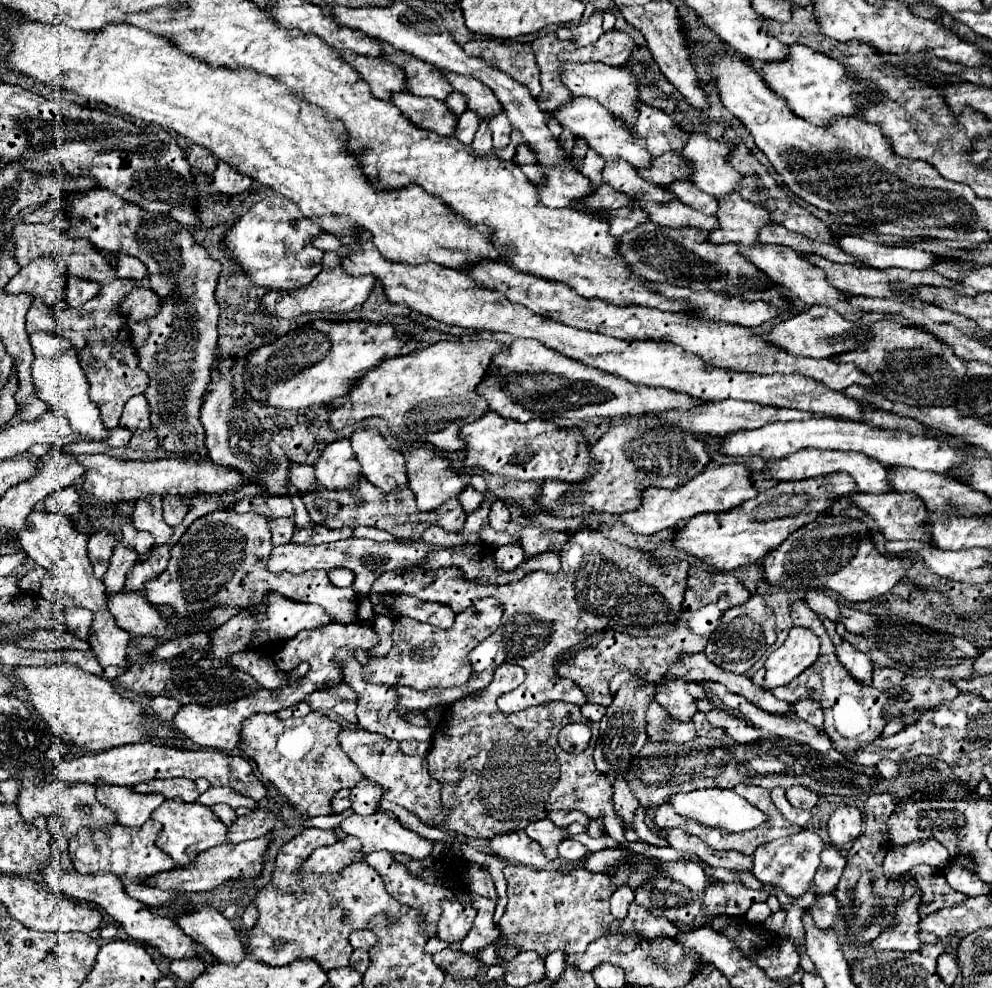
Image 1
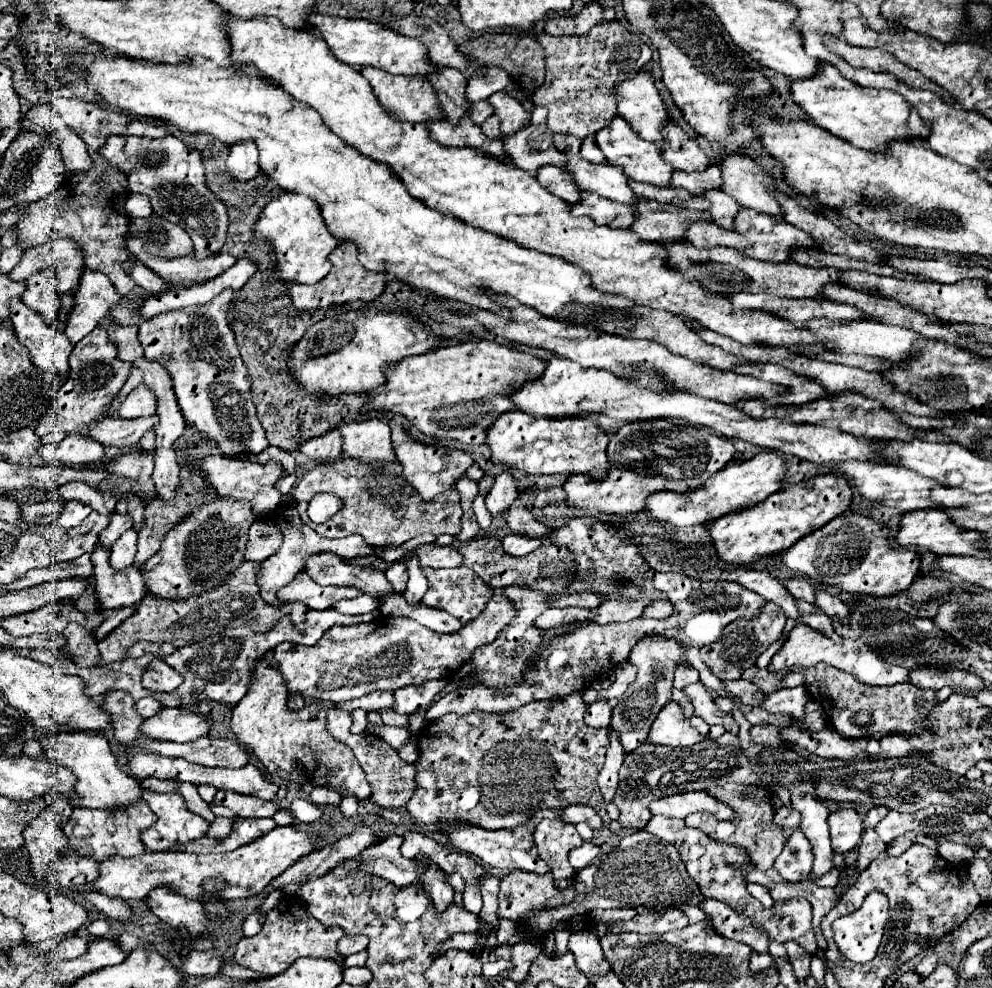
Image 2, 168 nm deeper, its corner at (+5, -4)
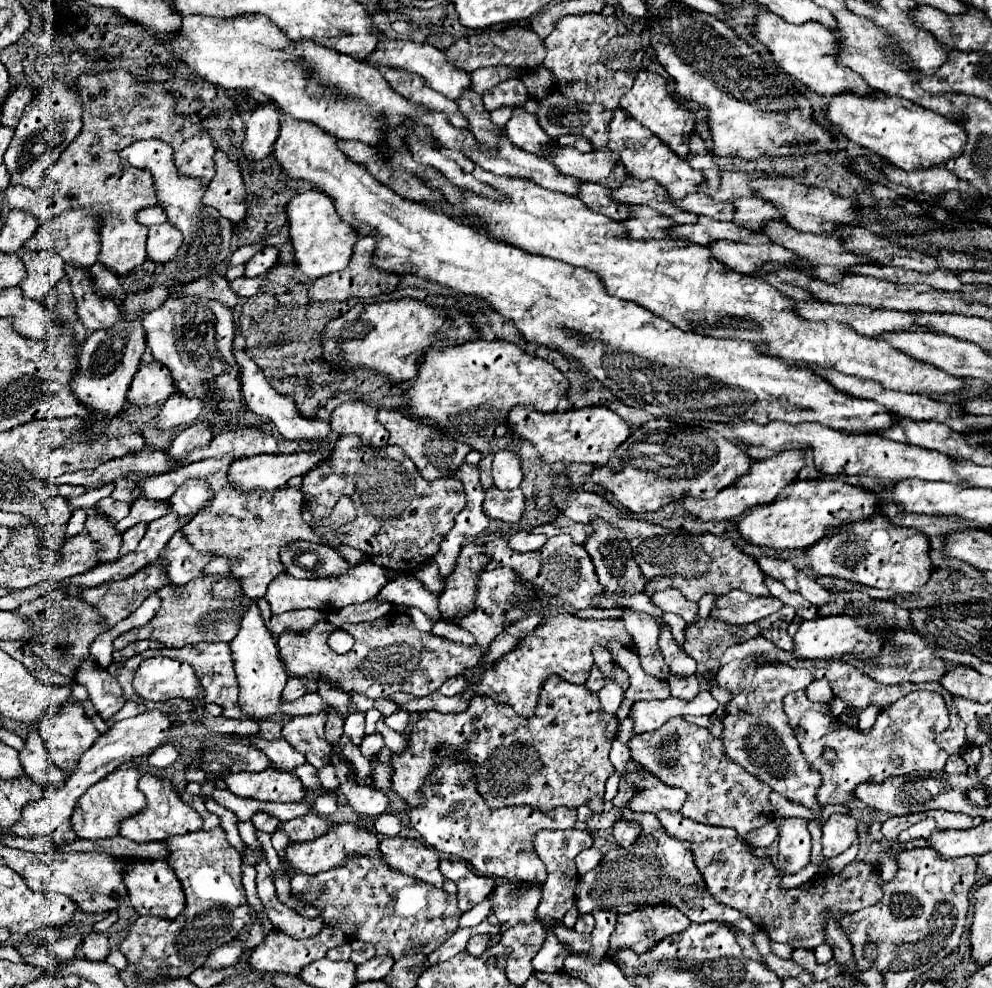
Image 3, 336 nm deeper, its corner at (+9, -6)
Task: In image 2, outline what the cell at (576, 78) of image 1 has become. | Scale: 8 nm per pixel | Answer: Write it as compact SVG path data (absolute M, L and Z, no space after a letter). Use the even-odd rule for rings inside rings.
M639 72L635 78L617 86L619 106L617 112L625 118L643 140L659 142L661 128L669 122L665 102L655 86L655 78L649 72Z

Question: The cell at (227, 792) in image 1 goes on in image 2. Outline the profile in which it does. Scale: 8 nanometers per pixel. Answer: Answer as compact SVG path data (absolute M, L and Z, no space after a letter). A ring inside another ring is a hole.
M217 792L213 802L231 808L239 818L265 818L281 810L281 806L275 802L259 800L257 796L239 796L237 792Z

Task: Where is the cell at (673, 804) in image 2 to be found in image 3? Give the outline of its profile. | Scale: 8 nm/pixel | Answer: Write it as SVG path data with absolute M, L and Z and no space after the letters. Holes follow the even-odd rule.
M639 772L639 774L629 774L621 776L627 780L631 786L635 786L639 792L631 800L629 808L633 812L643 812L643 814L659 814L661 810L667 810L671 814L679 812L685 804L685 792L681 788L671 788L665 786L659 778L651 776L649 772Z

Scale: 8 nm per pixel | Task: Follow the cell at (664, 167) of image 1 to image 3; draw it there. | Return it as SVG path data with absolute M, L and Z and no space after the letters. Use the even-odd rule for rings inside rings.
M721 172L719 174L719 188L717 190L711 190L705 184L699 184L697 192L705 192L715 202L733 202L737 198L745 198L745 196L753 196L755 194L747 186L747 182L751 178L755 178L755 174L747 174L747 172Z

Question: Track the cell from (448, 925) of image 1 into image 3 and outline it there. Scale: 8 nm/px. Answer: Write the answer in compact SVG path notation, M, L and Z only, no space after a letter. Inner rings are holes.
M383 838L379 844L383 862L405 876L417 878L421 882L429 882L437 888L443 888L445 876L439 870L437 850L423 846L413 838Z

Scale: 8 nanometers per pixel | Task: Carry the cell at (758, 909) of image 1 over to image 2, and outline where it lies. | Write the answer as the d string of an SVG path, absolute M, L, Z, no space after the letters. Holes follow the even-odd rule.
M748 883L747 889L753 897L757 898L762 903L764 908L769 909L773 906L774 901L770 895L769 889L765 886Z

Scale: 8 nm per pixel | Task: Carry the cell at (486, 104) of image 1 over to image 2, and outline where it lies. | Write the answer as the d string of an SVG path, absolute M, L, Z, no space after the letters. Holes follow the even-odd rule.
M497 92L489 96L489 102L495 108L495 114L501 118L501 134L511 136L531 124L531 114L523 108L523 104L511 98L505 92Z

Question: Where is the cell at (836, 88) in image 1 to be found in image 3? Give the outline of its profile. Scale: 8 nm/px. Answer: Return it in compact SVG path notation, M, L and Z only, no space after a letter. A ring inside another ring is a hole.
M853 92L835 94L829 98L825 118L835 128L839 128L847 140L871 150L873 154L885 158L901 170L935 166L935 162L945 164L949 158L957 158L967 142L967 134L963 134L963 128L959 124L947 122L947 118L915 102L881 92L865 96Z

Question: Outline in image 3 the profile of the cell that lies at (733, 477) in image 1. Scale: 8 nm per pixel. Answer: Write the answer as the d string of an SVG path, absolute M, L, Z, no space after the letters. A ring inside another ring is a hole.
M801 448L783 450L783 452L775 454L773 458L753 462L751 470L747 474L743 474L731 486L719 490L717 496L713 496L709 500L699 500L699 502L693 502L691 498L679 498L677 504L685 510L687 516L691 516L695 520L701 520L701 522L709 522L709 520L733 520L739 514L743 514L743 510L751 508L751 506L773 502L777 498L777 494L783 490L783 486L787 486L791 480L797 480L797 474L799 474L801 468L803 468L803 450Z

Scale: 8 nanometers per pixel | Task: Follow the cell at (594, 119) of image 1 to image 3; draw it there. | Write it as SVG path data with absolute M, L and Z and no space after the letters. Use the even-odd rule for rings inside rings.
M617 108L613 114L613 120L609 122L609 144L607 148L619 156L621 164L629 174L635 178L653 178L659 186L665 188L671 200L683 198L689 192L695 192L695 186L703 182L703 174L699 170L693 170L683 158L679 158L675 152L671 152L659 138L655 138L645 126L635 122L625 110Z

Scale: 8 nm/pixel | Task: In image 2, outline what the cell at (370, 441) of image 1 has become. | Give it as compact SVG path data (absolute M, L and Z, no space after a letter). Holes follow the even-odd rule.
M363 420L341 424L343 452L349 456L373 462L373 460L393 460L395 452L391 446L391 428L381 420Z

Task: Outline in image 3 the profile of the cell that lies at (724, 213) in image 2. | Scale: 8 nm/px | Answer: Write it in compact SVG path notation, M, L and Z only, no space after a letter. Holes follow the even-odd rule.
M757 196L739 198L733 202L733 208L735 208L733 222L747 230L759 230L763 222L779 220L779 212L771 206L771 202Z

